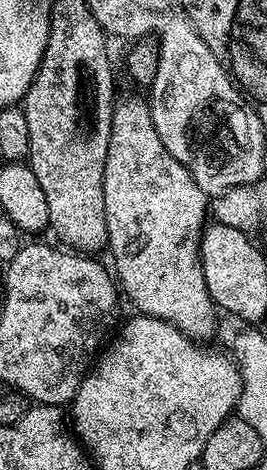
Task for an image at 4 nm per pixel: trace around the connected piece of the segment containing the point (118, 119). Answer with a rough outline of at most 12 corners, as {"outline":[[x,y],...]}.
{"outline":[[148,101],[113,108],[103,208],[119,290],[194,340],[217,330],[207,196]]}

